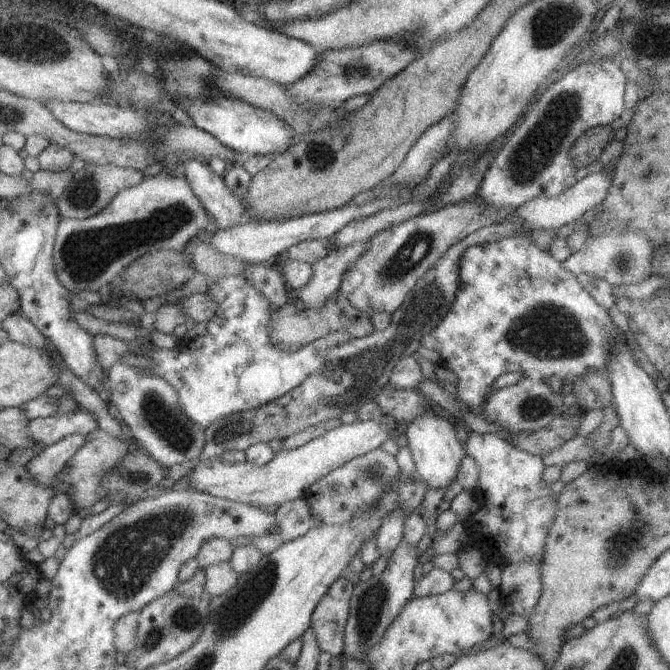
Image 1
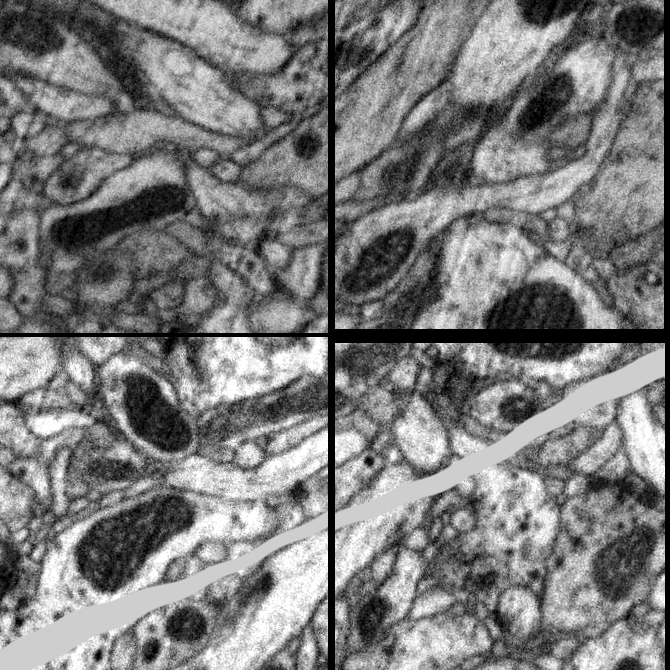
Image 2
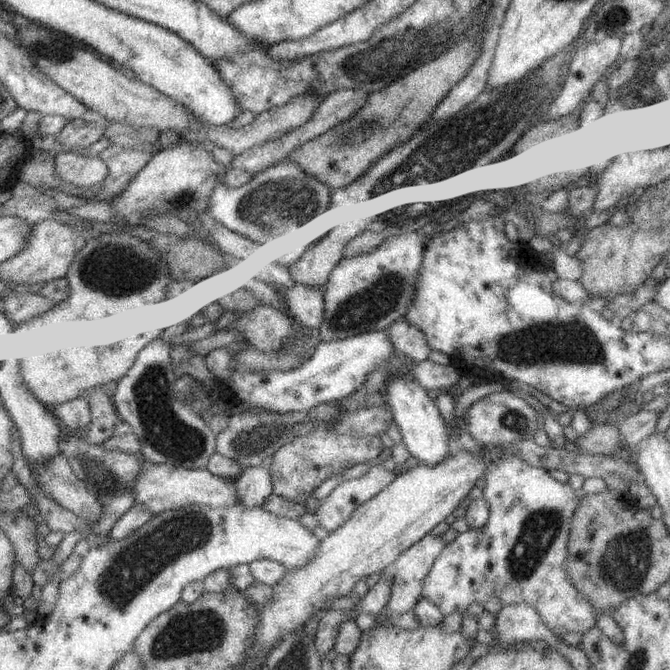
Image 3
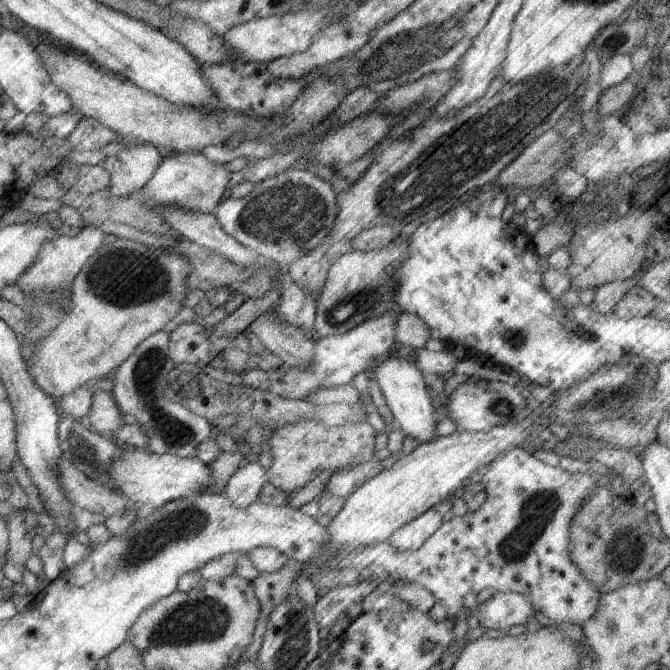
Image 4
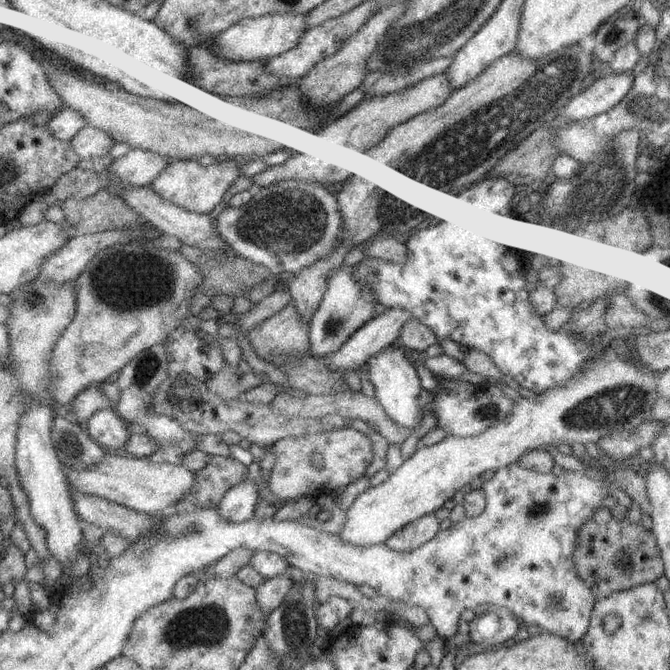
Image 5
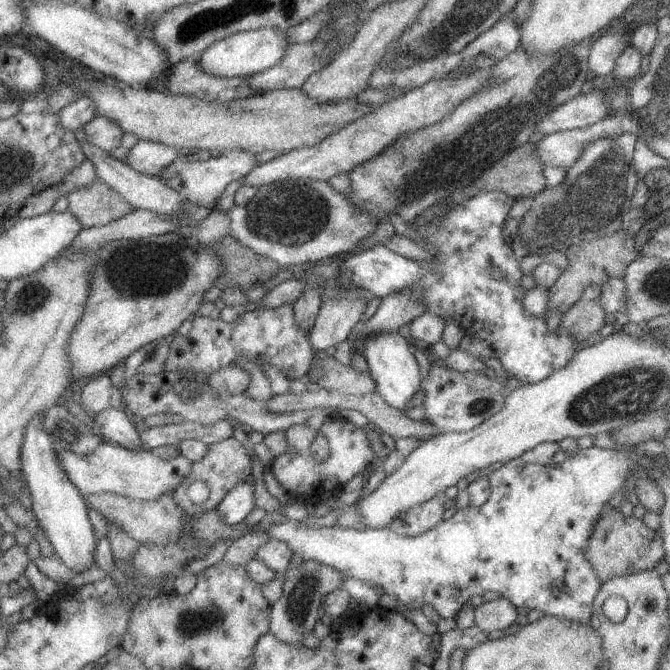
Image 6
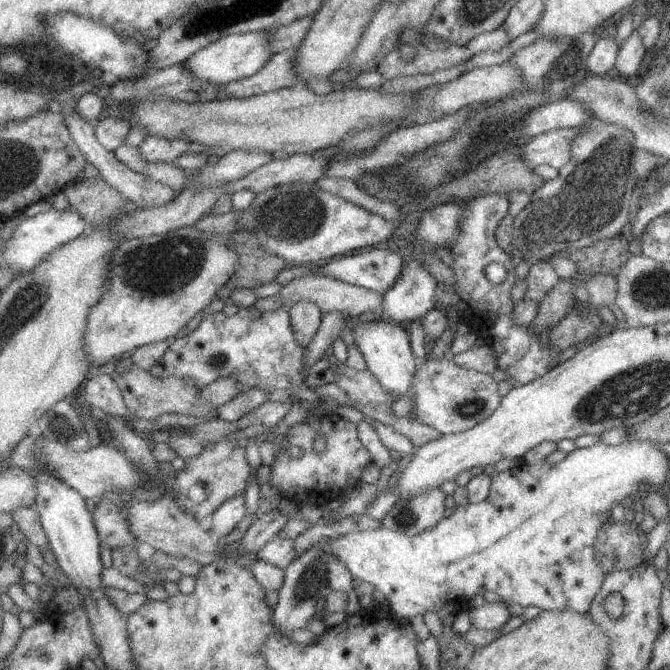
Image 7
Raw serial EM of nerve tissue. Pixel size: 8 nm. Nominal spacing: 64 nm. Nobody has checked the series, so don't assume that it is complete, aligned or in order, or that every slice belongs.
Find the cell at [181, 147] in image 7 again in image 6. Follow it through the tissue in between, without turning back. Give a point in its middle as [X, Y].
[146, 157]

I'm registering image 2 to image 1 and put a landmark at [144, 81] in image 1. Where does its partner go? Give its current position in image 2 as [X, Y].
[133, 72]

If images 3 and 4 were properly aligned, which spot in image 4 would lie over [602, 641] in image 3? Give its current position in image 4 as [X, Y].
[598, 631]

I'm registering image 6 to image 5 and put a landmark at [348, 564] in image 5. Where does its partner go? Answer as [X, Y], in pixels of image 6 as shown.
[351, 555]

